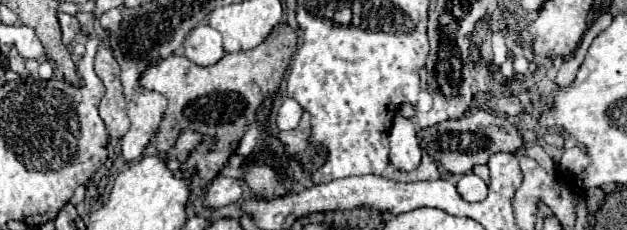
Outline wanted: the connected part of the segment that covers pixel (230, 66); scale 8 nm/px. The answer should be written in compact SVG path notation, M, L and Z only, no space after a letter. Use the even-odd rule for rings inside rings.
M282 22L256 48L248 52L224 54L224 58L212 66L198 66L186 56L170 54L164 60L156 60L142 72L140 84L146 90L160 92L168 98L168 110L164 122L160 124L160 132L156 134L156 146L168 168L172 172L176 170L178 178L190 178L194 172L198 172L198 176L210 184L220 174L228 158L236 152L246 128L256 120L256 108L268 94L278 90L288 62L296 50L296 42L296 32ZM184 130L200 132L202 140L182 162L170 158L168 152L174 148ZM214 140L216 146L210 148Z

